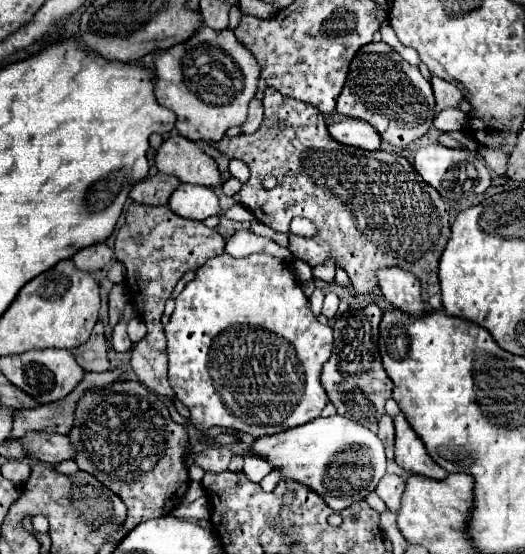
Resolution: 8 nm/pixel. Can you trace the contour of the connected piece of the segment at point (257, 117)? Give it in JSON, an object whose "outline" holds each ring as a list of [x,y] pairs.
{"outline":[[[252,100],[248,107],[248,118],[246,122],[240,126],[242,134],[254,134],[258,130],[258,126],[262,123],[264,118],[264,110],[262,107],[262,102],[256,102]]]}

